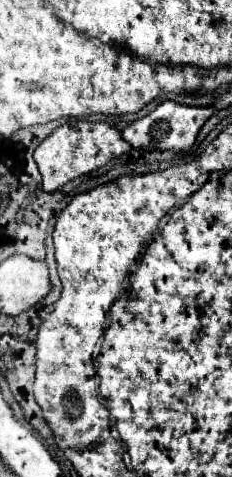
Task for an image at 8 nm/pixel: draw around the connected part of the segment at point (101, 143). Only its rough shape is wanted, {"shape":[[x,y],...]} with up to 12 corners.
{"shape":[[103,121],[61,125],[35,149],[43,191],[131,147]]}

